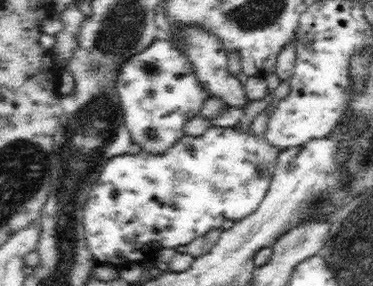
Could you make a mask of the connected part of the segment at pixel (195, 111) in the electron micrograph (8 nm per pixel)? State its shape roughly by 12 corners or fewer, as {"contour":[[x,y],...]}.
{"contour":[[171,41],[124,62],[132,142],[164,153],[211,98]]}

